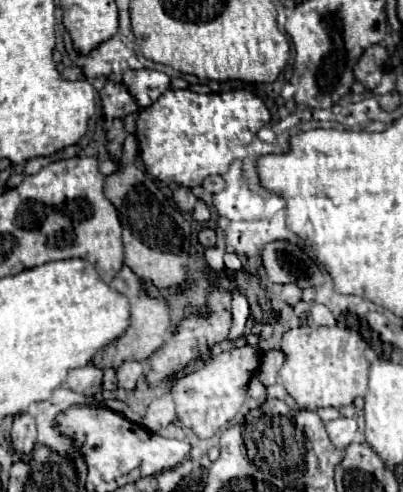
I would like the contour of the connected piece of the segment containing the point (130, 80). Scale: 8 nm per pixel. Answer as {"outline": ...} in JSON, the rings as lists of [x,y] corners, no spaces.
{"outline":[[[139,69],[139,71],[125,71],[123,83],[137,99],[139,109],[145,109],[171,87],[171,77],[167,77],[161,71]]]}

